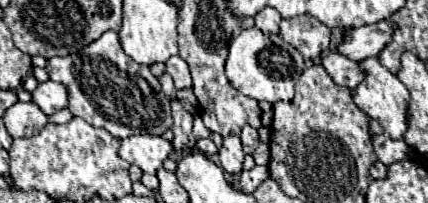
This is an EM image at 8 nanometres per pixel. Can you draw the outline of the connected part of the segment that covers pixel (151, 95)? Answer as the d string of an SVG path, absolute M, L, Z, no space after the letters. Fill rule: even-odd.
M106 31L78 55L52 57L46 71L52 81L60 81L68 87L68 109L74 117L82 117L90 125L102 127L118 139L140 133L162 135L172 127L170 101L162 95L160 81L148 67L138 65L124 53L116 31Z

